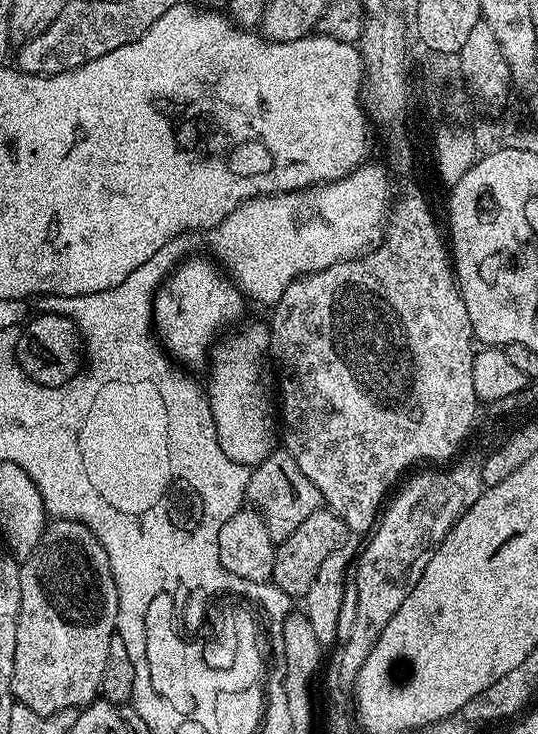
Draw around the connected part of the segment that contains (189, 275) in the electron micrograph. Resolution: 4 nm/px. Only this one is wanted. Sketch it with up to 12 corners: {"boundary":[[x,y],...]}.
{"boundary":[[181,259],[152,297],[155,331],[203,369],[246,297],[215,259]]}

